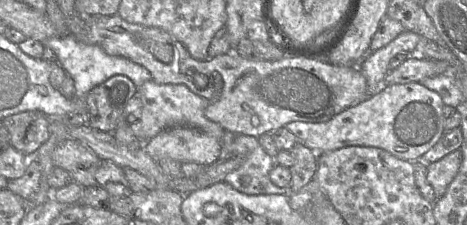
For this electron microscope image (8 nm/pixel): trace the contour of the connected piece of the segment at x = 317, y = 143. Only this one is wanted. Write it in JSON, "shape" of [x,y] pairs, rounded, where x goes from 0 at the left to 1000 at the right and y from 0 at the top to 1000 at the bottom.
{"shape":[[[897,364],[814,387],[790,440],[690,547],[621,542],[608,560],[640,631],[679,684],[743,649],[807,653],[854,707],[897,716],[953,587],[944,427]]]}

